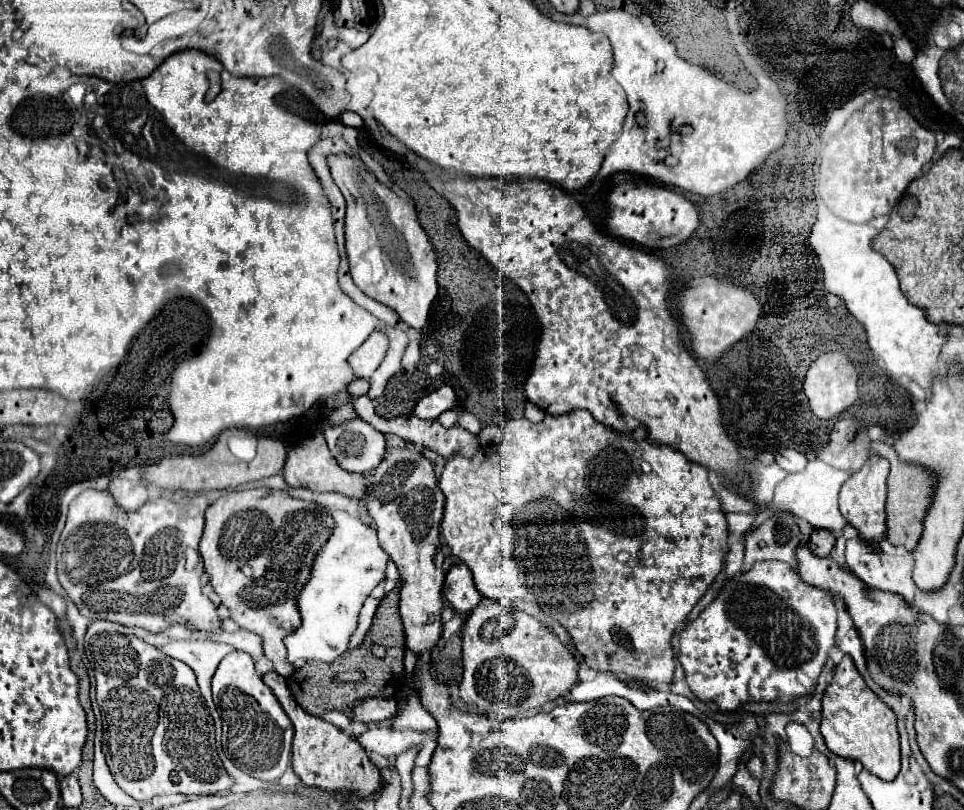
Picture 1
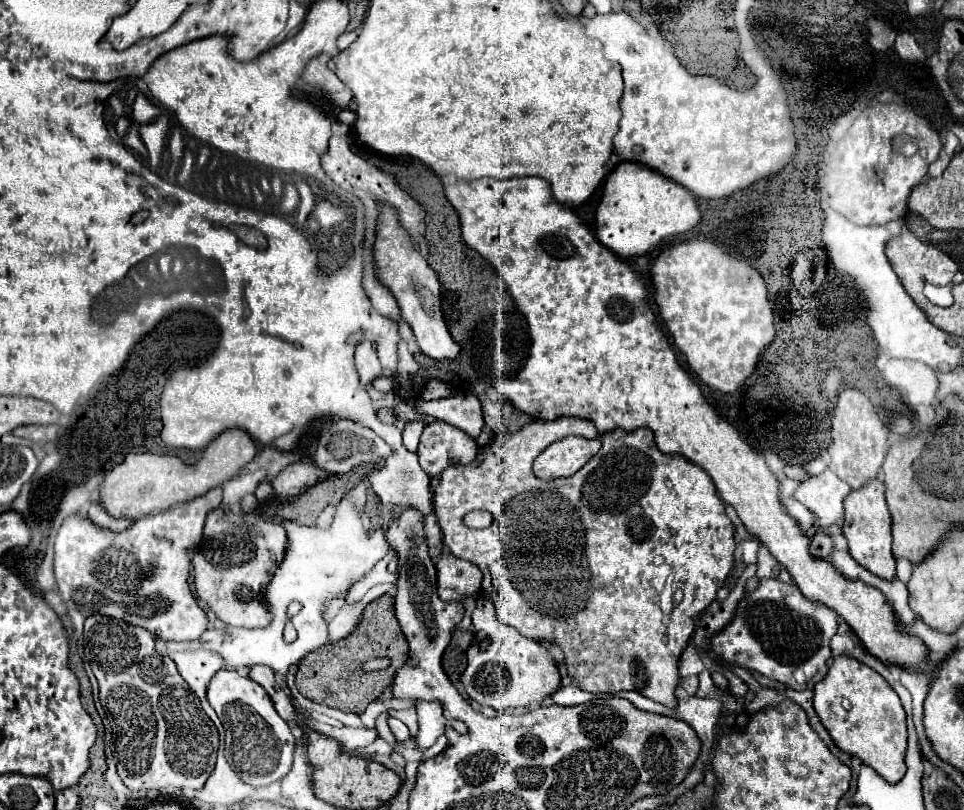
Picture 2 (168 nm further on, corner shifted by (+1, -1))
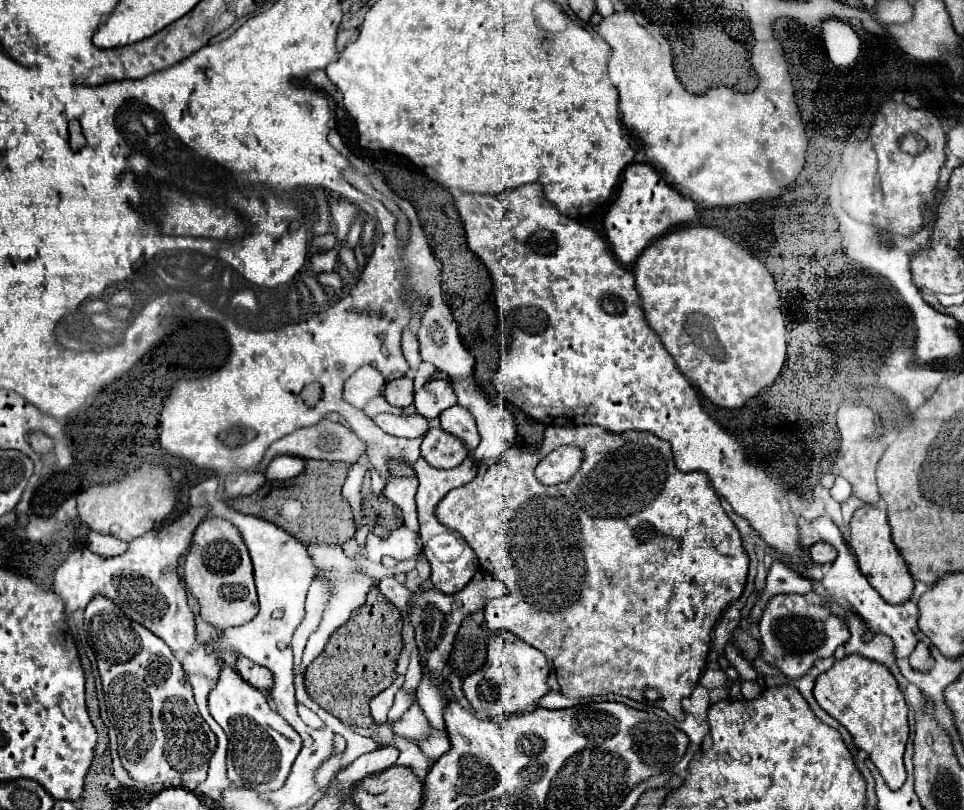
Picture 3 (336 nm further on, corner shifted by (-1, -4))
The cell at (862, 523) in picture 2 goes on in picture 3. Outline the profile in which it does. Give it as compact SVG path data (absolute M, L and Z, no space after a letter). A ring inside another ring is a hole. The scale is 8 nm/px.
M863 505L855 511L849 527L851 527L849 545L853 547L859 569L867 577L867 581L889 603L901 603L901 599L909 599L913 591L913 577L909 575L905 561L901 559L897 547L891 541L891 527L887 523L887 511L873 507L873 505Z

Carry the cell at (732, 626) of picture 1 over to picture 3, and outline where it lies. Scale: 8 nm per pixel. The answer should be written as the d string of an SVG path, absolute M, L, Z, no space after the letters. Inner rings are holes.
M775 595L763 609L759 621L761 659L789 679L799 679L817 659L833 657L835 649L849 639L847 623L835 617L829 607L811 603L805 595Z

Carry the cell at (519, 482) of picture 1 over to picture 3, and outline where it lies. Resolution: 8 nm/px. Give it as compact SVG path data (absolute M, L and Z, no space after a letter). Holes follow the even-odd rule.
M581 425L581 427L547 427L543 433L543 443L539 447L539 453L525 453L517 447L507 447L505 453L499 459L489 459L481 461L477 467L477 475L471 483L461 485L451 489L445 499L441 499L435 507L437 519L449 527L455 529L463 535L463 539L469 543L469 547L477 553L481 561L481 569L491 573L495 579L499 579L507 589L509 595L491 599L485 605L485 621L493 631L511 631L525 643L533 645L535 649L543 651L547 659L553 663L553 669L557 673L557 681L561 685L561 693L565 697L591 697L591 695L625 695L629 699L635 699L639 703L645 703L645 689L655 689L659 693L657 699L653 699L653 705L665 709L671 717L677 721L685 719L685 713L681 709L681 699L689 697L693 687L697 685L701 677L701 669L705 667L705 657L709 653L709 639L711 639L711 629L715 627L715 621L719 619L723 607L727 607L731 601L737 601L743 593L745 579L747 579L747 567L749 567L749 557L741 547L741 537L735 527L735 523L729 519L725 513L719 495L711 487L709 479L701 471L691 471L683 473L673 465L671 457L671 447L667 441L661 441L653 433L609 433L597 425ZM559 445L579 445L585 449L585 461L579 473L575 473L567 483L555 485L555 487L545 487L541 485L533 469L535 465L553 449ZM635 509L635 511L633 511ZM639 509L639 511L637 511ZM557 533L557 537L549 537Z

